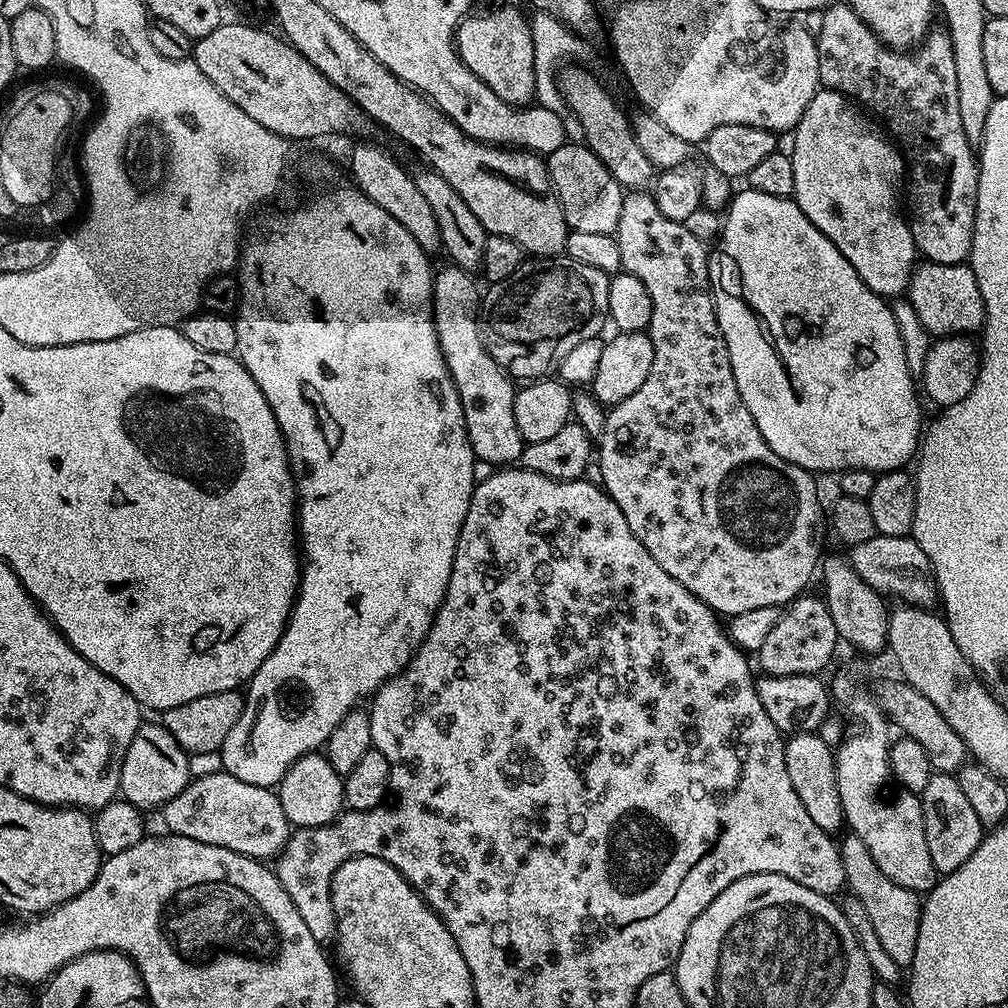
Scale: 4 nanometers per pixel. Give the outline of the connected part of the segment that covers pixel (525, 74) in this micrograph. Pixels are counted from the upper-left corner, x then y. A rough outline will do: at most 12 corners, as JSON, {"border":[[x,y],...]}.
{"border":[[516,8],[469,14],[460,61],[502,102],[536,100],[534,38]]}

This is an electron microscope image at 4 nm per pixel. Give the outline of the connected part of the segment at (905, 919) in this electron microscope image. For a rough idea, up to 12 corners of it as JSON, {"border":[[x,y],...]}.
{"border":[[866,842],[838,847],[856,896],[886,954],[911,965],[921,897],[886,878]]}

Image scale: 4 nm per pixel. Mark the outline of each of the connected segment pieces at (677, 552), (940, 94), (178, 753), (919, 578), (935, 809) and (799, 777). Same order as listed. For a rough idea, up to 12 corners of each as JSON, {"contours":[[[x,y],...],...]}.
{"contours":[[[624,193],[654,363],[599,483],[724,618],[822,560],[817,477],[734,382],[709,249]],[[847,2],[819,13],[821,85],[908,163],[917,253],[972,255],[980,170],[947,31],[909,54]],[[141,723],[119,795],[141,810],[182,794],[194,771],[163,723]],[[911,535],[851,545],[874,591],[931,609],[936,579]],[[955,775],[918,793],[930,862],[958,870],[986,830]],[[815,732],[784,742],[786,774],[829,834],[846,821],[836,753]]]}

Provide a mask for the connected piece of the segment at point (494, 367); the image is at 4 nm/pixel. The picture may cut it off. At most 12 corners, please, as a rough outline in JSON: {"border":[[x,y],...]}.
{"border":[[451,262],[432,282],[438,346],[481,465],[525,440],[518,391],[480,337],[481,289]]}

